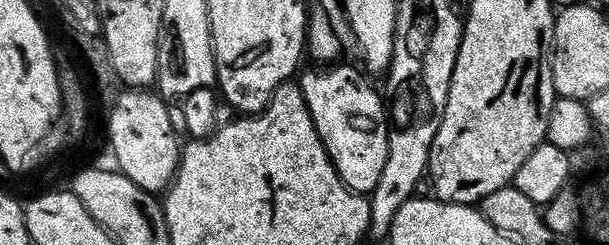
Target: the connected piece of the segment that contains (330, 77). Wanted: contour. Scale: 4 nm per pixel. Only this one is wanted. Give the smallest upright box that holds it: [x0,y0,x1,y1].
[299,65,390,193]

